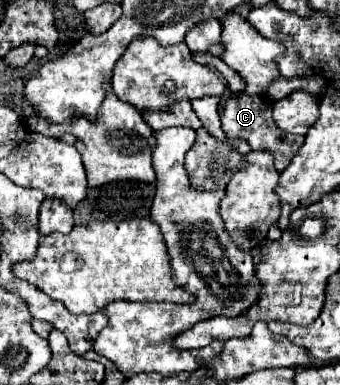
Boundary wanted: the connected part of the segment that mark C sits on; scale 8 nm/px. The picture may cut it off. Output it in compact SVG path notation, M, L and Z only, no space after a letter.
M238 93L238 95L230 95L220 111L220 121L222 121L222 131L226 135L226 139L244 139L252 151L268 151L274 155L274 167L278 173L282 173L292 157L300 151L304 137L300 135L292 135L286 131L280 131L272 119L272 107L270 103L266 103L268 99L260 97L260 95L246 95L246 93Z

